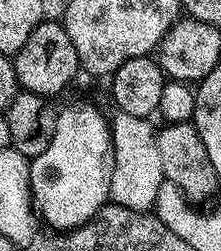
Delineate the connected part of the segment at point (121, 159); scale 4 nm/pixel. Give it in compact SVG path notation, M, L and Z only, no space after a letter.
M118 113L114 118L110 120L111 144L115 150L110 202L134 211L150 212L164 181L156 124L151 119L129 117L129 113Z

